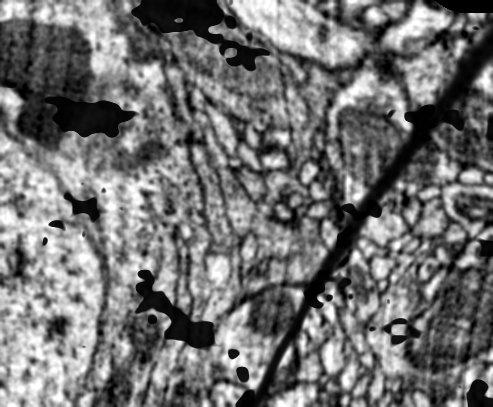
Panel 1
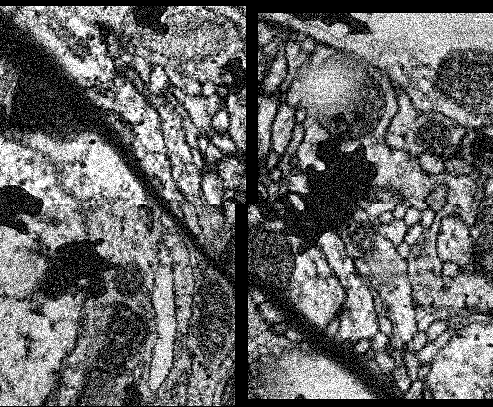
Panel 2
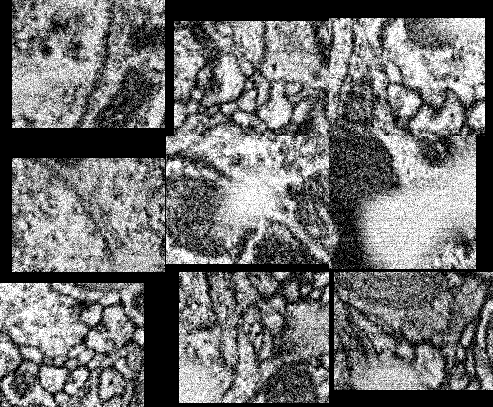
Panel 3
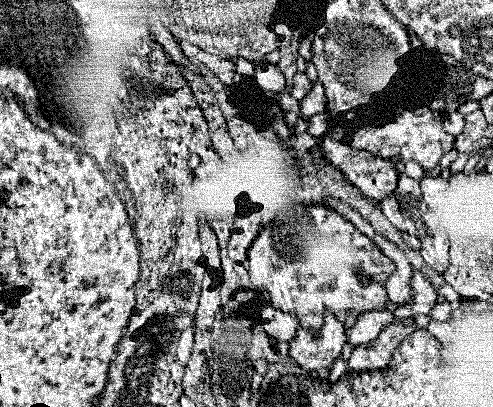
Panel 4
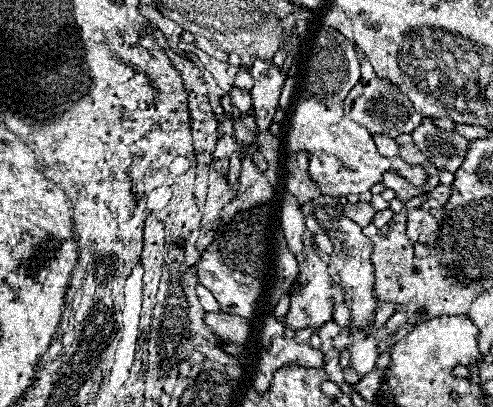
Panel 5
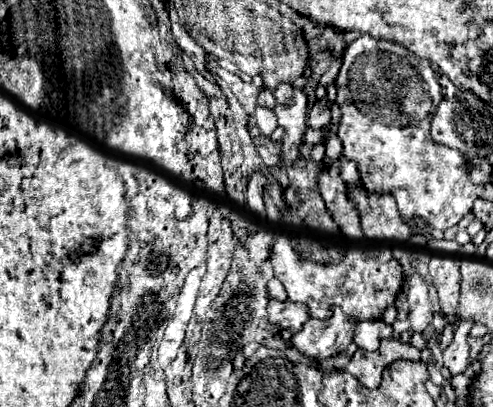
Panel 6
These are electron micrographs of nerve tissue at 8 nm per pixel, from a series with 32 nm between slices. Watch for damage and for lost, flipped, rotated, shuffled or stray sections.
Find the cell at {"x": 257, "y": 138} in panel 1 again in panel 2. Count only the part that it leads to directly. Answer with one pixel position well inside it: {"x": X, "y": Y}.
{"x": 223, "y": 120}

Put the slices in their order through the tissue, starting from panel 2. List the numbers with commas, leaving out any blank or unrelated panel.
2, 5, 6, 3, 4, 1

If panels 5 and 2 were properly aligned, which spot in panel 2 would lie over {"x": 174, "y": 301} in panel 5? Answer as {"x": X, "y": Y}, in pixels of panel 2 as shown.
{"x": 211, "y": 307}

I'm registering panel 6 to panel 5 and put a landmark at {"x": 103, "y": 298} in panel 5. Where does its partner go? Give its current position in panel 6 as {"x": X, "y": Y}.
{"x": 155, "y": 285}

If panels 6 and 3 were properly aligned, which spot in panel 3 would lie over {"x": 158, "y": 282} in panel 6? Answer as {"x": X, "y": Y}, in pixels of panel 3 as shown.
{"x": 141, "y": 54}

